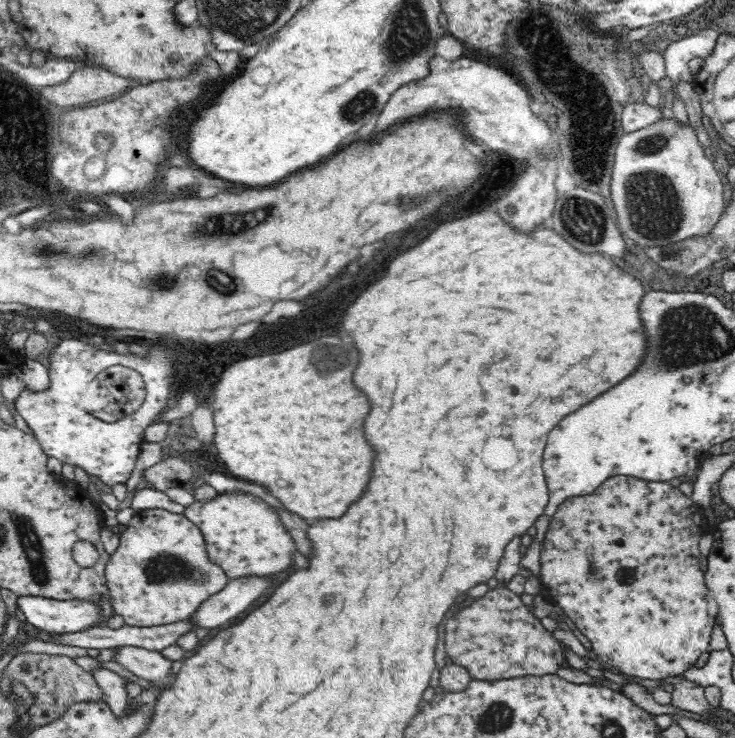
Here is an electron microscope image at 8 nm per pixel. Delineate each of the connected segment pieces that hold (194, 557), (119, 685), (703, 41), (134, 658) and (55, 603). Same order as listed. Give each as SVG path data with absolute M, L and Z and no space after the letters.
M161 508L136 511L119 537L119 546L104 571L113 612L122 616L126 625L160 626L186 620L200 608L200 604L227 586L228 575L208 557L200 528L183 513Z
M104 667L94 670L92 676L102 689L103 698L112 709L113 715L122 718L128 705L128 689L126 689L128 681L112 670L104 670Z
M716 28L694 32L692 36L683 36L682 39L672 42L664 50L665 73L672 81L672 89L675 89L675 92L678 82L693 82L688 63L692 59L704 60L711 55L718 35Z
M120 646L114 649L114 660L142 680L158 683L171 674L172 661L163 657L160 652L134 646Z
M18 597L17 607L28 624L56 634L80 632L102 622L100 605L87 600Z

